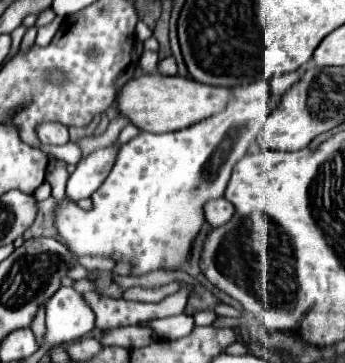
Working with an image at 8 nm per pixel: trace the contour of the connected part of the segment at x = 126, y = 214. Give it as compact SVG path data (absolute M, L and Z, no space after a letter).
M267 81L237 87L233 91L235 91L235 97L227 105L225 111L213 115L211 119L205 119L203 123L195 123L195 127L187 127L187 129L175 131L175 133L161 133L161 135L139 133L129 143L121 145L119 157L117 157L109 177L91 195L91 199L93 199L91 211L83 211L81 207L77 207L75 201L67 199L65 165L61 161L47 165L45 181L51 183L53 197L57 201L55 227L63 239L63 245L69 249L69 253L75 261L85 255L113 259L115 263L127 261L131 265L129 275L133 275L133 277L139 277L139 275L145 275L145 273L151 273L157 269L177 271L179 267L189 263L193 241L205 223L205 215L203 215L205 203L211 199L223 197L233 165L247 153L249 145L257 139L265 117L271 113L271 89L269 89Z

